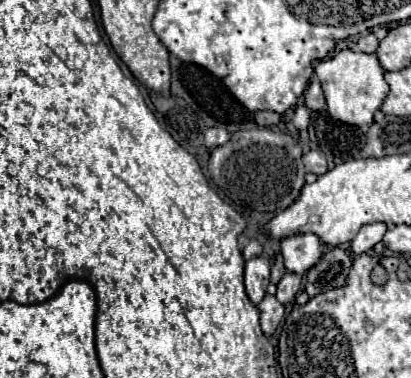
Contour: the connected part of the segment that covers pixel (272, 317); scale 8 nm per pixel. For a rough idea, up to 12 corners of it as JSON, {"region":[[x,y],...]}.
{"region":[[270,294],[258,304],[260,324],[272,336],[284,318],[284,306]]}

